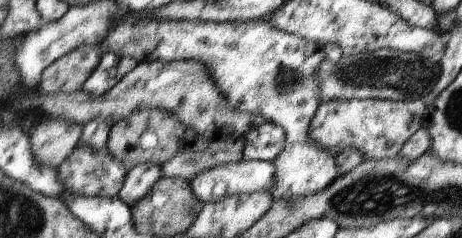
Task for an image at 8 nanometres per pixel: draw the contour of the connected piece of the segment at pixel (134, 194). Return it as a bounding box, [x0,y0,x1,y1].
[116,164,161,207]

